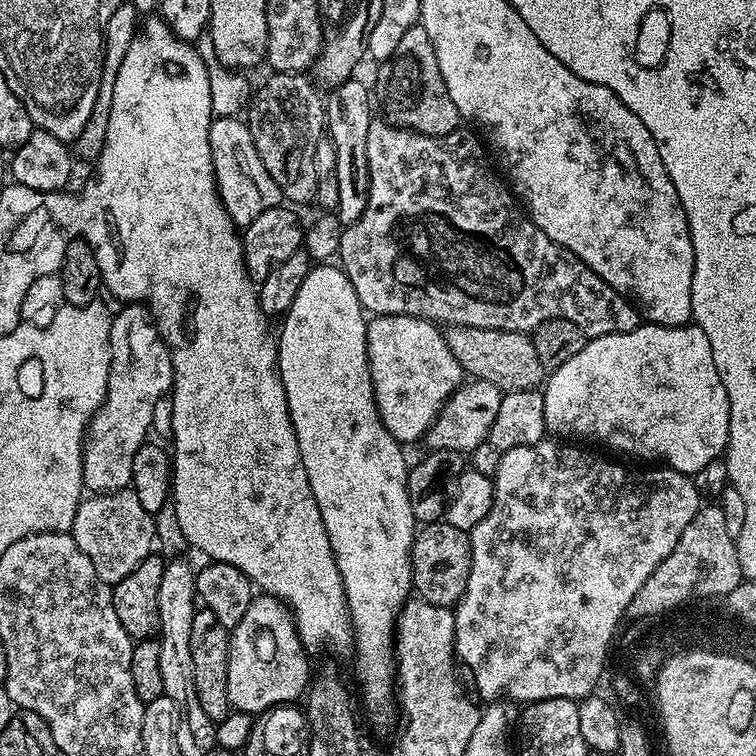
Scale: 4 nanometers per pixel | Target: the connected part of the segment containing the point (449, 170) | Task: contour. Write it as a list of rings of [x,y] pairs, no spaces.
[[[373,117],[366,136],[366,156],[367,156],[367,168],[368,168],[368,198],[366,204],[366,210],[363,211],[361,218],[355,224],[347,225],[344,228],[343,236],[341,236],[341,246],[338,253],[339,267],[343,268],[344,272],[350,278],[350,282],[354,286],[354,294],[358,294],[358,302],[364,307],[365,313],[372,316],[380,316],[380,310],[388,310],[388,307],[395,306],[393,300],[389,300],[388,284],[390,280],[395,280],[395,275],[398,272],[391,265],[391,259],[396,256],[398,248],[400,248],[400,242],[398,242],[398,236],[402,234],[407,235],[406,230],[402,232],[400,228],[404,228],[402,220],[404,216],[412,216],[412,214],[422,214],[422,210],[440,210],[440,212],[450,212],[454,218],[456,228],[462,228],[466,232],[458,232],[458,230],[446,230],[446,246],[438,248],[438,254],[440,258],[444,260],[446,268],[452,272],[453,278],[460,282],[460,285],[464,285],[464,288],[478,295],[481,299],[494,300],[494,304],[500,304],[500,306],[488,306],[488,312],[490,316],[486,314],[486,322],[484,322],[484,328],[490,330],[506,330],[507,332],[523,332],[525,334],[531,334],[542,322],[547,320],[569,320],[574,322],[585,334],[585,337],[591,338],[593,336],[605,336],[606,334],[614,334],[615,332],[629,332],[635,328],[639,328],[642,323],[641,313],[638,311],[637,305],[633,303],[629,297],[622,295],[618,290],[614,290],[609,286],[604,279],[598,274],[594,274],[594,270],[590,270],[590,266],[586,266],[586,262],[582,262],[582,258],[578,258],[570,250],[566,250],[562,246],[558,246],[550,238],[546,238],[546,234],[540,227],[533,224],[531,219],[527,215],[521,214],[519,216],[516,213],[518,209],[517,201],[511,194],[507,183],[496,174],[495,170],[490,166],[489,162],[484,156],[484,150],[481,142],[470,132],[466,131],[466,128],[451,132],[448,135],[442,136],[430,136],[423,135],[420,132],[410,131],[408,128],[399,128],[396,125],[389,124],[383,117]]]

